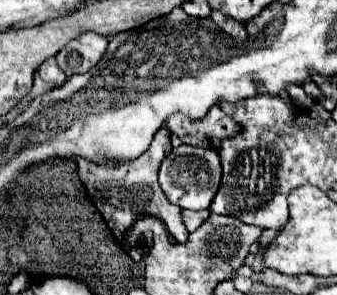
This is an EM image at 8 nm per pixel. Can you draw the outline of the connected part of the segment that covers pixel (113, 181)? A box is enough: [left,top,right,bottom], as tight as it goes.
[78,126,188,262]

